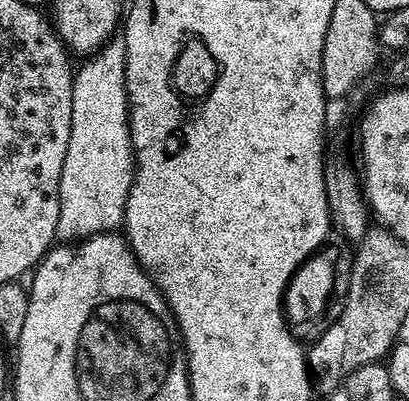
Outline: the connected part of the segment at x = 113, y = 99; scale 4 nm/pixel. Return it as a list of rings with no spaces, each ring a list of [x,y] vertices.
[[[112,37],[78,64],[73,81],[73,117],[69,129],[69,149],[65,149],[65,165],[61,165],[61,193],[56,236],[63,241],[78,241],[115,233],[123,226],[125,201],[135,176],[135,150],[131,144],[131,126],[127,108],[125,65],[127,54],[122,38]]]

